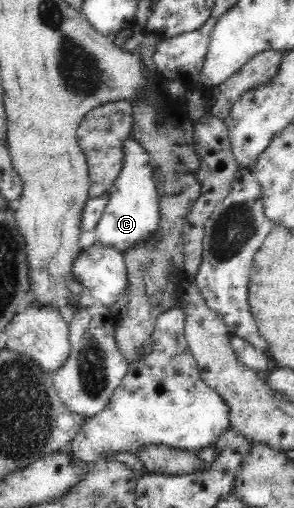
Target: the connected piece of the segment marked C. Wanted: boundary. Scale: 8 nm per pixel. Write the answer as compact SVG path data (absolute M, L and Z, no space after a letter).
M133 138L122 141L122 171L109 189L108 203L96 224L96 242L114 247L124 253L136 245L148 241L156 233L159 222L159 197L154 182L154 167L150 165L149 153Z

